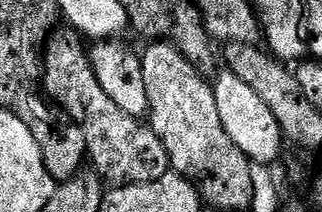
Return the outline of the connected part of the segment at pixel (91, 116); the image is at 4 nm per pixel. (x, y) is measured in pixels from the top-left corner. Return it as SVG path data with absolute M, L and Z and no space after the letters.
M58 27L53 30L44 49L46 74L42 77L41 88L45 96L75 121L71 122L77 126L86 142L89 164L94 164L93 172L107 186L143 185L160 179L171 172L164 143L160 143L149 124L120 111L120 107L116 107L116 103L112 103L112 99L104 95L104 89L100 87L100 83L96 83L96 75L90 66L87 46L82 44L84 38L76 29Z

